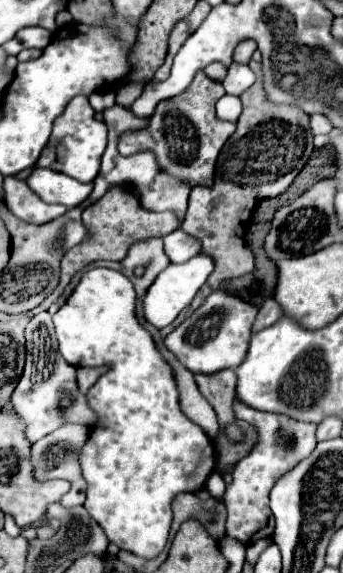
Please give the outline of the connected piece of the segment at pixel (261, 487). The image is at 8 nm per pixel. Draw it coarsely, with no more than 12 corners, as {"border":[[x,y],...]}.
{"border":[[233,401],[259,431],[223,503],[227,535],[271,537],[275,479],[315,449],[317,425]]}

